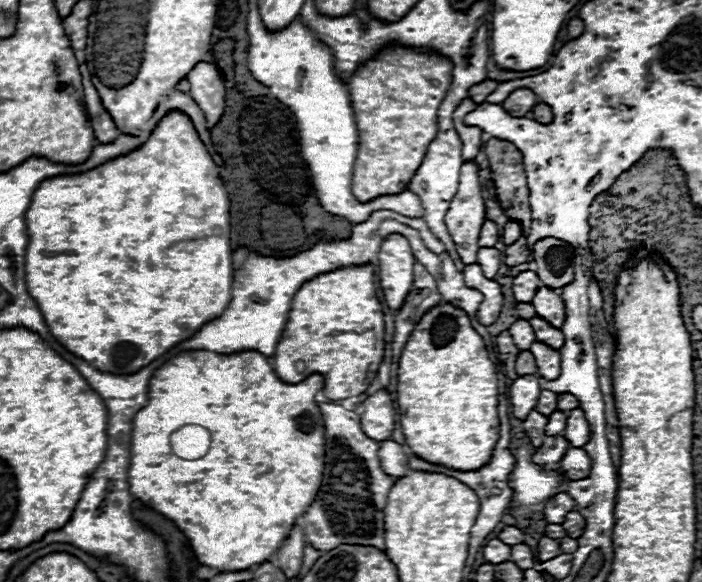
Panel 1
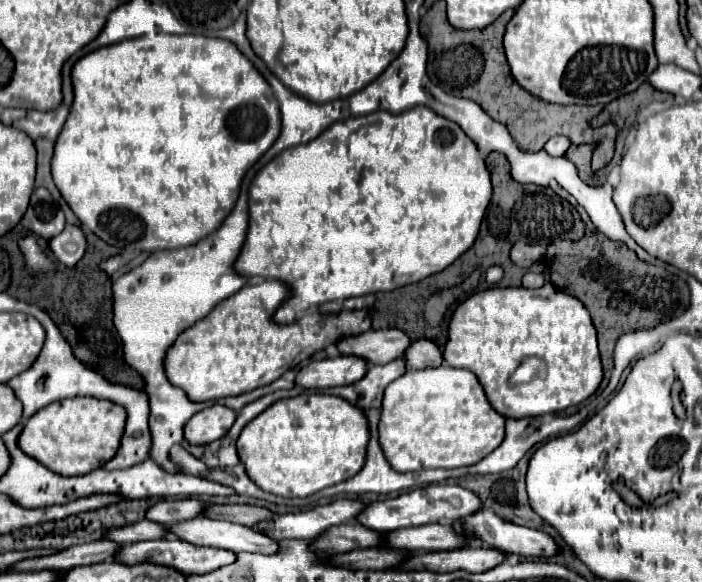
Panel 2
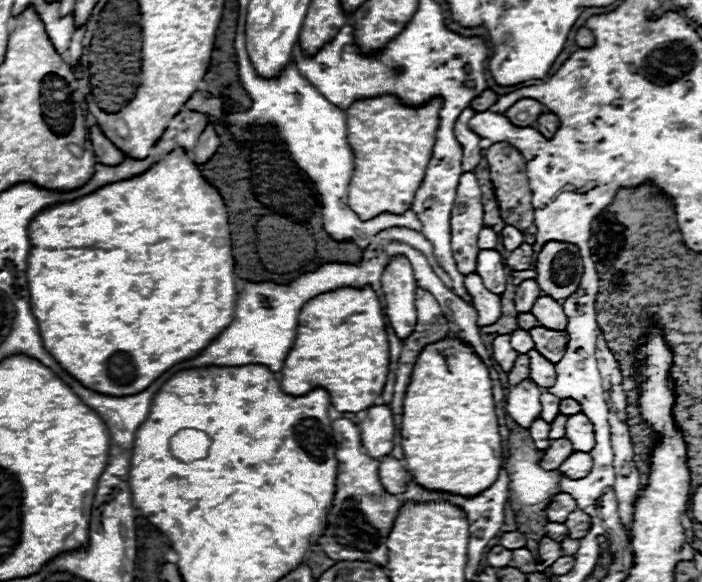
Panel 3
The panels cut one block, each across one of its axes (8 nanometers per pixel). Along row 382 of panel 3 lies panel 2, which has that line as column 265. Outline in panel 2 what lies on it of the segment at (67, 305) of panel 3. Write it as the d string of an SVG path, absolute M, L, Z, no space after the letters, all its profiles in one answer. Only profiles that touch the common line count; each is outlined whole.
M144 34L140 38L122 40L78 58L72 66L72 88L74 88L74 102L56 138L50 174L56 188L60 190L62 198L72 208L80 224L88 228L92 234L96 234L100 240L116 248L130 248L140 252L174 250L188 244L196 244L196 240L208 236L208 232L220 226L220 220L228 216L228 208L232 208L232 202L236 202L240 182L246 170L272 146L272 142L280 134L280 110L272 94L272 88L262 78L262 74L252 66L252 62L246 60L232 42L222 38L192 36L192 34L186 36Z

